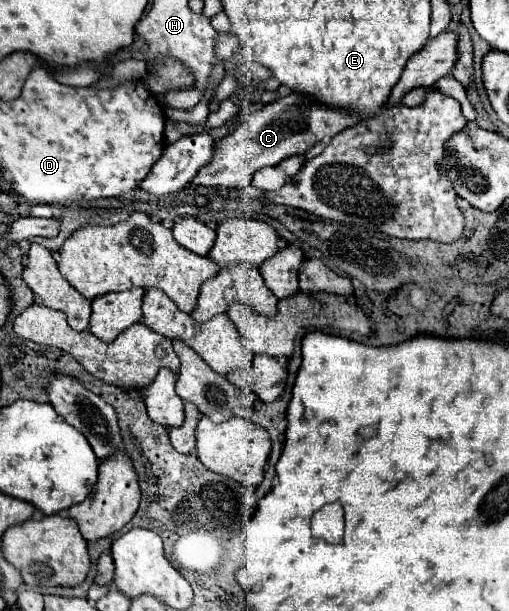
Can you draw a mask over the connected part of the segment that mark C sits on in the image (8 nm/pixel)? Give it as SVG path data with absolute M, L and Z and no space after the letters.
M288 94L280 100L266 104L262 110L250 114L232 134L216 140L216 150L192 184L200 186L222 186L222 188L246 188L252 184L254 174L266 166L278 166L290 156L304 154L324 136L336 136L338 132L360 122L360 116L350 116L348 112L334 112L306 100L300 94Z

